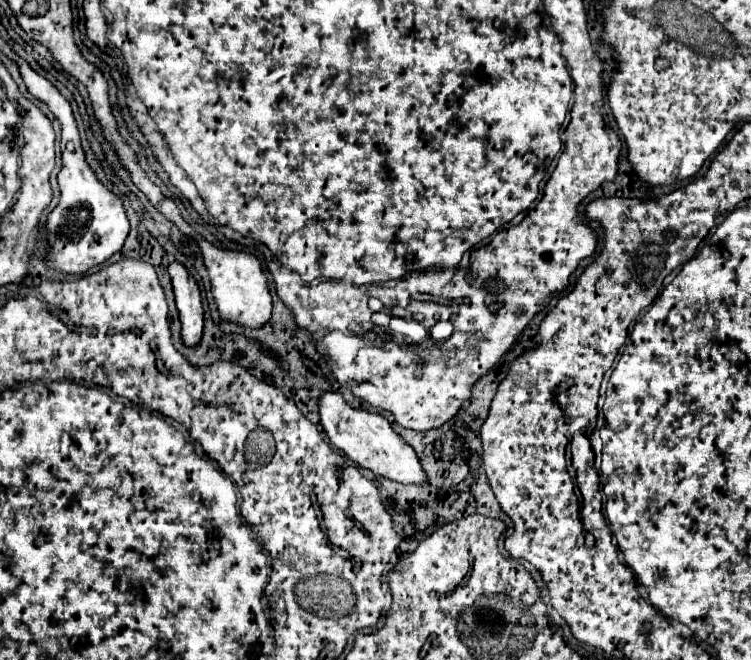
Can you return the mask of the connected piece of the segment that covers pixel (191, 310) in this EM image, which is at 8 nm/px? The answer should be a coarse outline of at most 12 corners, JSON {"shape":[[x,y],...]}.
{"shape":[[180,262],[168,266],[186,346],[202,336],[202,298]]}

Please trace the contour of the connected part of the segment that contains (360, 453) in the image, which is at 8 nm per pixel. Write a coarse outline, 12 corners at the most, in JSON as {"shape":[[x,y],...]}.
{"shape":[[322,392],[320,422],[354,464],[402,484],[426,480],[386,418]]}

